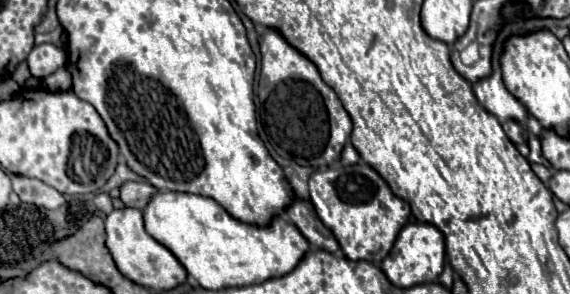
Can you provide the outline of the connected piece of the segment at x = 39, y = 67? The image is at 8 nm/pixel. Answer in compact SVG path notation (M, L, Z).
M40 44L34 46L32 52L28 54L28 66L34 78L46 78L52 72L56 72L58 68L62 68L66 64L66 54L62 52L62 48L54 46L54 44Z

